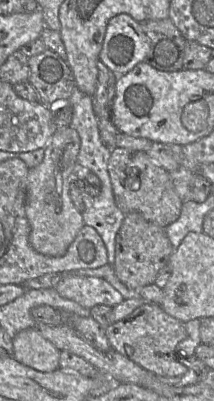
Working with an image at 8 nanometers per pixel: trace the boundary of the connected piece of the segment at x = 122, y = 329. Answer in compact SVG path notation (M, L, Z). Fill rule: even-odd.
M145 302L124 319L110 324L106 336L112 350L158 376L189 377L190 371L179 362L177 345L186 338L185 323L166 313L157 303Z

